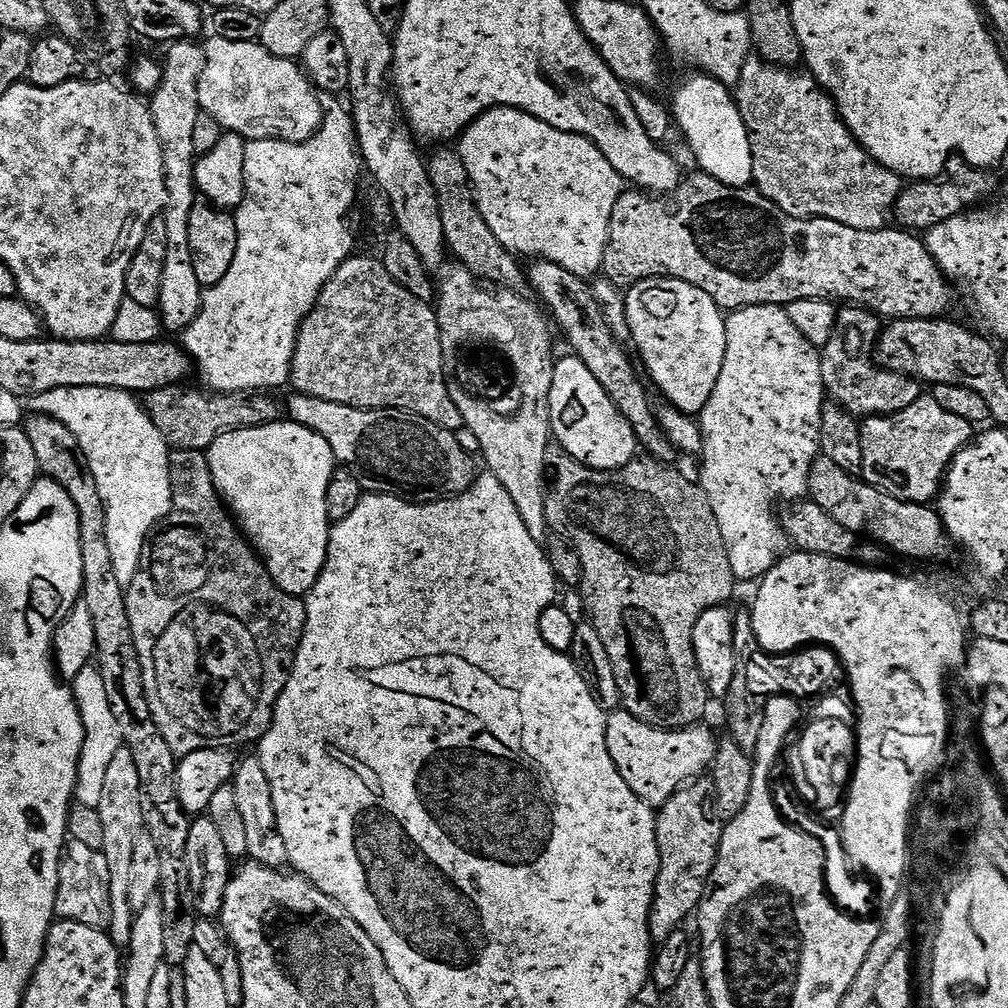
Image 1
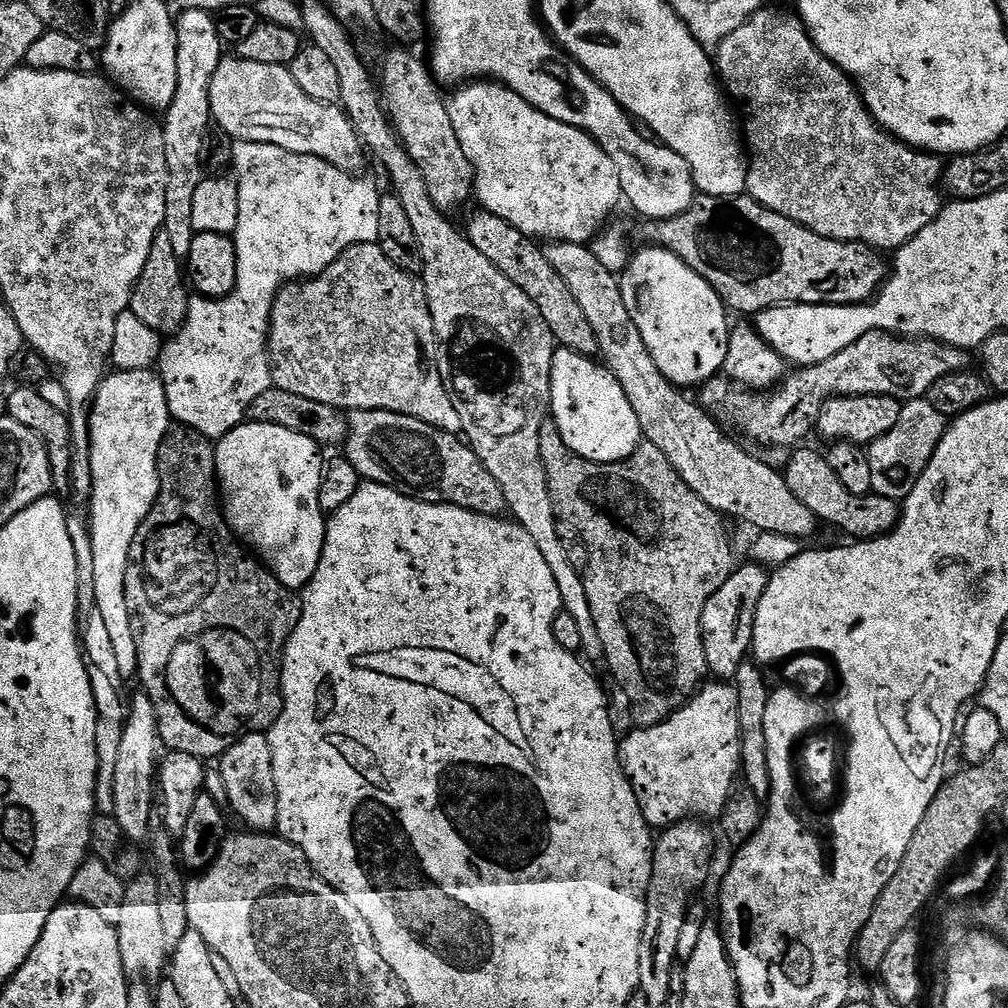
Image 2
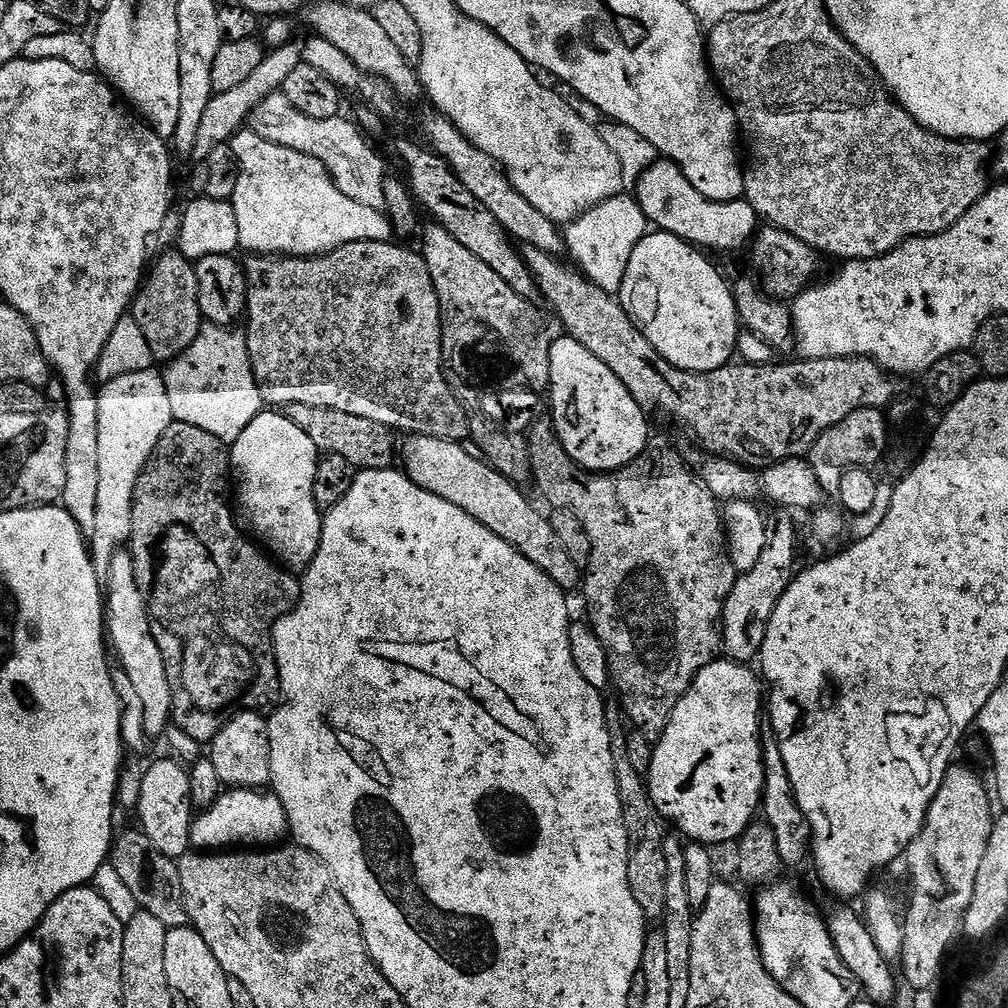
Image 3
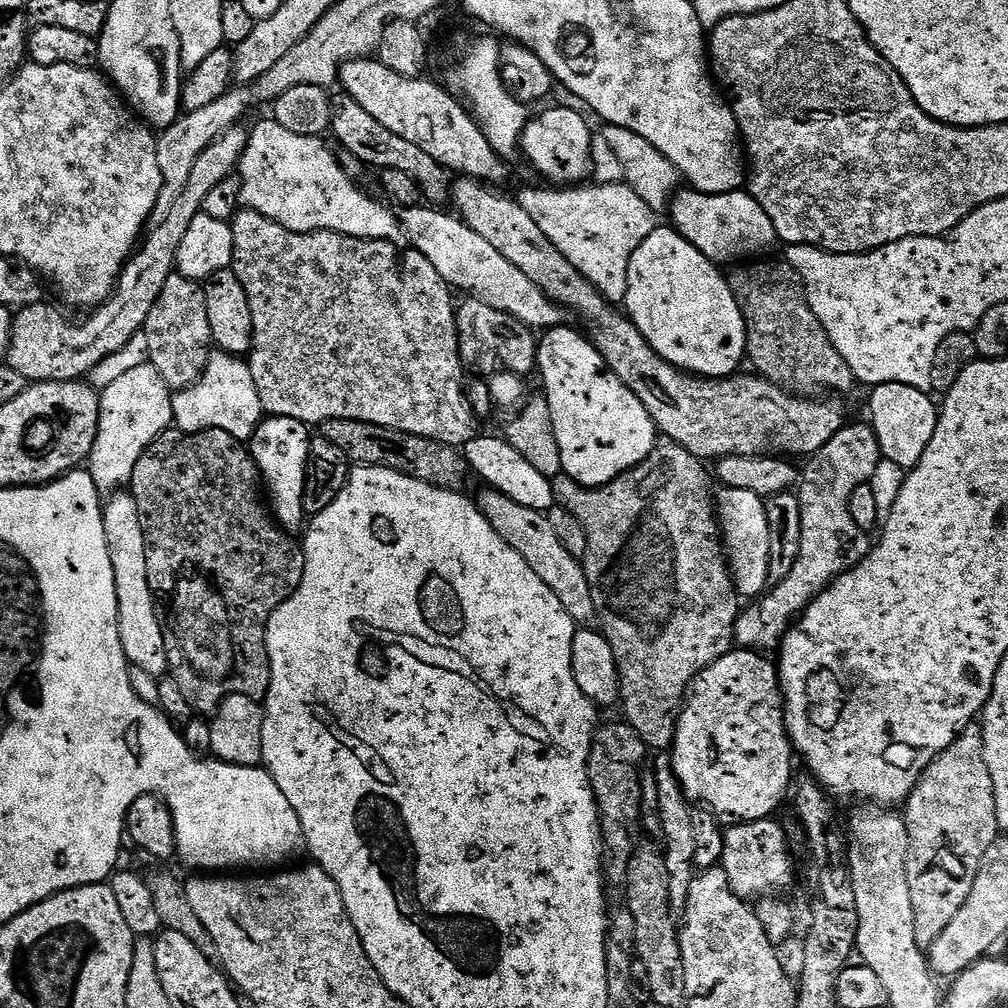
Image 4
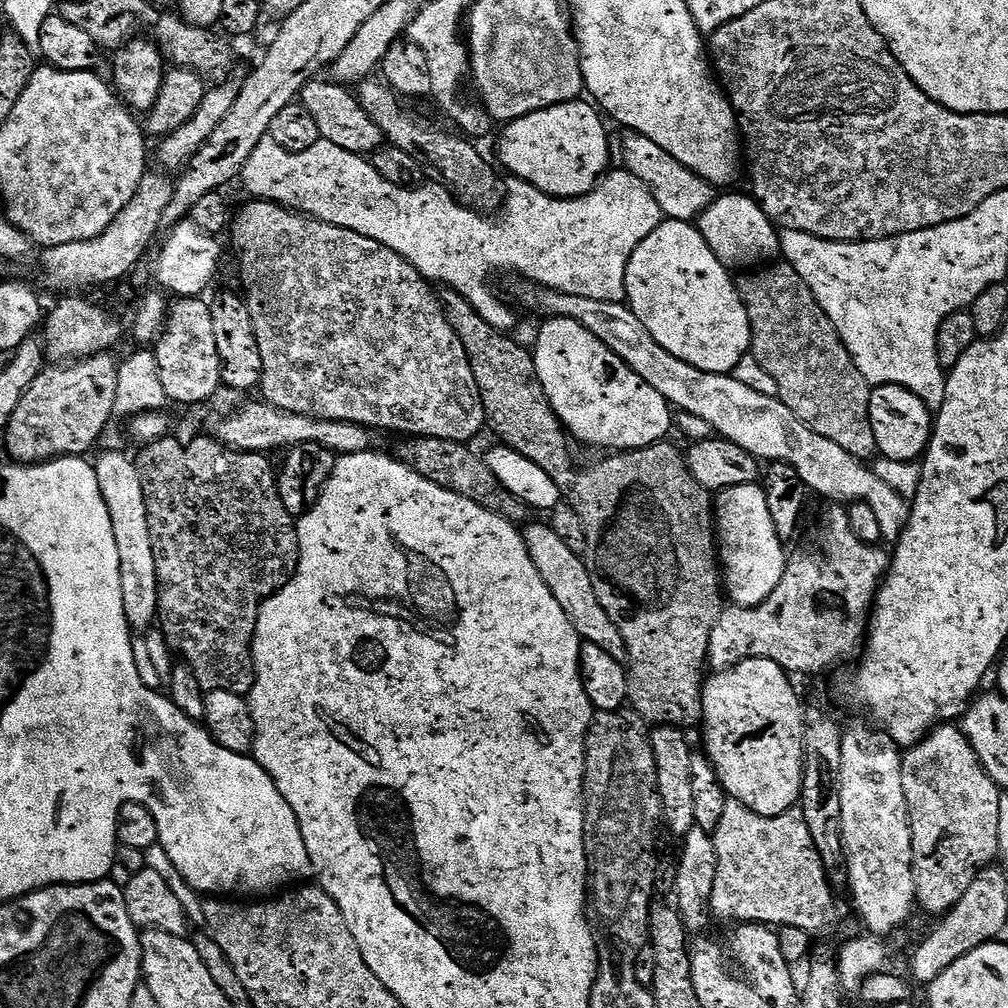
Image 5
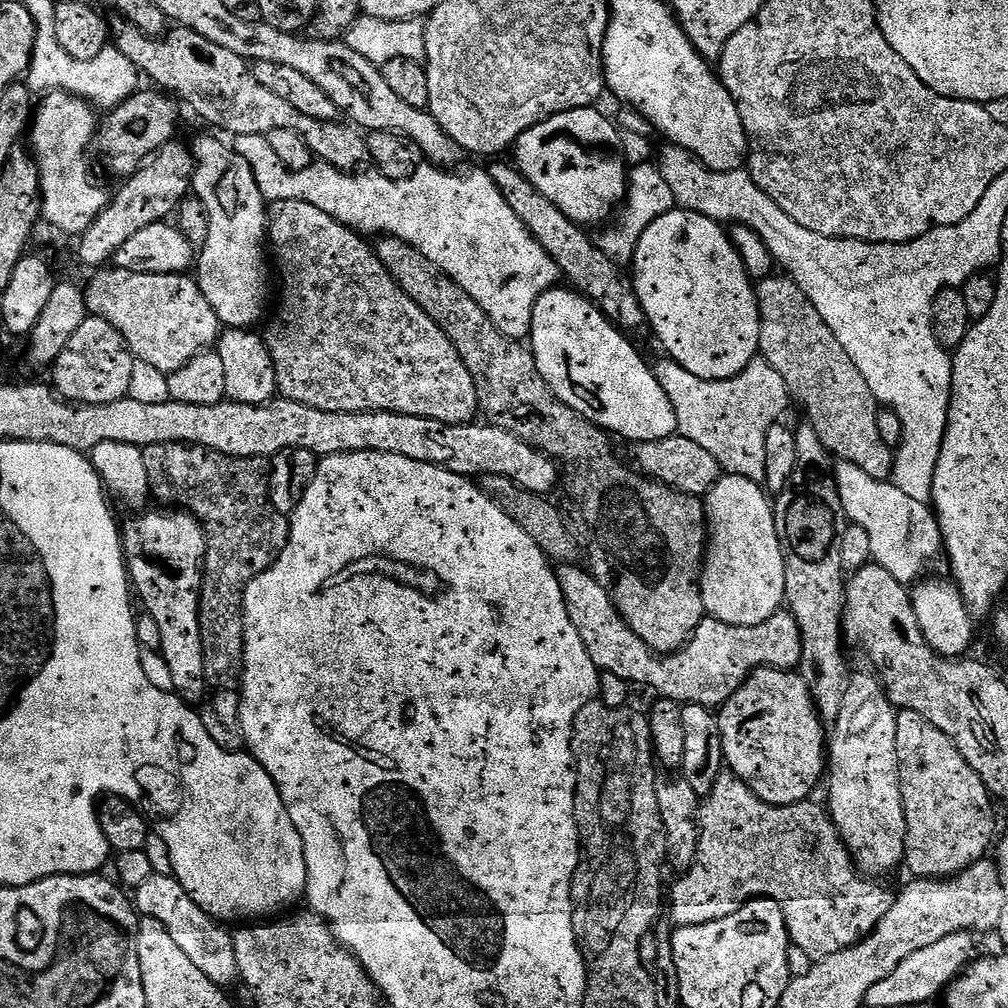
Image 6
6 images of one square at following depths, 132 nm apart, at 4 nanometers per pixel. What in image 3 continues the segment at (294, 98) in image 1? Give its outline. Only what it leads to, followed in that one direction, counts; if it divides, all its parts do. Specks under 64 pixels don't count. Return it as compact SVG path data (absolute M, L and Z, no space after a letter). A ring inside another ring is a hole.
M279 92L255 108L249 116L248 126L251 131L268 142L286 146L287 149L318 159L318 162L326 166L329 176L346 198L351 198L370 209L383 211L385 208L383 187L388 179L386 166L368 144L370 142L363 131L351 119L348 119L349 121L344 119L342 116L334 119L310 118L309 115L295 109L290 100Z

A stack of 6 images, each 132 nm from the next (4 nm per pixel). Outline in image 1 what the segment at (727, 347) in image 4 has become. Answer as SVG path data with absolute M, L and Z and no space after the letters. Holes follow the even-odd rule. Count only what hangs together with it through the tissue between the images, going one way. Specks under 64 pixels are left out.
M655 276L652 280L643 280L627 289L626 318L632 335L631 343L640 351L639 363L644 363L643 371L648 371L647 379L656 383L663 399L693 418L699 417L701 410L710 402L718 374L722 374L722 362L726 358L726 316L720 307L702 290L690 286L681 280L672 280L669 276Z

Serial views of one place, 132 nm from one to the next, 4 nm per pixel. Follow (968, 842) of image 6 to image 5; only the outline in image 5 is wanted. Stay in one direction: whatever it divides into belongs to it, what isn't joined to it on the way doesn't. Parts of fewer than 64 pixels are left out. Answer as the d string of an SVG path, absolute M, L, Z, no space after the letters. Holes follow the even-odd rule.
M944 722L932 729L919 744L903 753L902 790L906 794L908 817L912 827L912 873L917 905L935 918L952 911L970 890L970 882L1000 855L998 806L1000 787L986 774L978 754L970 746L966 734L955 723Z

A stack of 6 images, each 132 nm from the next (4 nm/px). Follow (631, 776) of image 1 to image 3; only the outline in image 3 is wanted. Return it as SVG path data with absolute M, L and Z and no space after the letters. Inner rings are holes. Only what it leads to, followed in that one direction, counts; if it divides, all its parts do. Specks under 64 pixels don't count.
M717 658L696 673L684 697L678 702L666 730L655 741L652 761L646 771L648 796L661 821L672 820L681 837L711 846L739 841L744 831L757 819L764 799L764 759L760 749L760 684L762 680L746 664Z

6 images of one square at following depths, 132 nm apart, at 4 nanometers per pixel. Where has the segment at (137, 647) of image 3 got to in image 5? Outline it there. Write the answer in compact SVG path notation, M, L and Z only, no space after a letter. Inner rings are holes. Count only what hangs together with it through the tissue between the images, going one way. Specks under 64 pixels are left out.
M104 452L97 460L94 460L96 477L98 478L98 490L102 490L102 498L106 502L106 510L110 510L110 526L114 526L114 543L118 545L118 566L122 574L122 606L126 610L126 618L128 619L128 627L133 633L144 634L157 623L158 613L160 610L160 583L158 582L158 570L154 560L154 546L150 542L150 522L146 514L146 494L142 490L142 478L138 474L138 466L135 459L130 455L127 456L124 452Z

